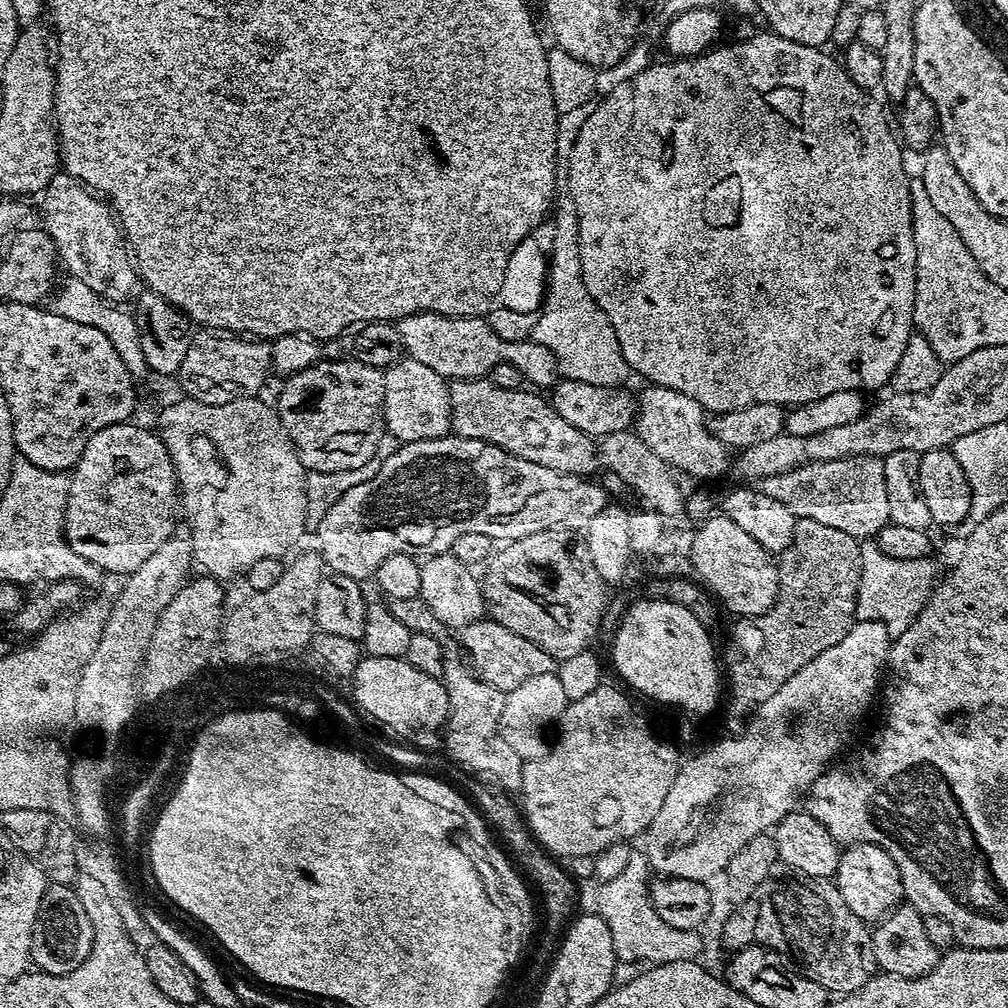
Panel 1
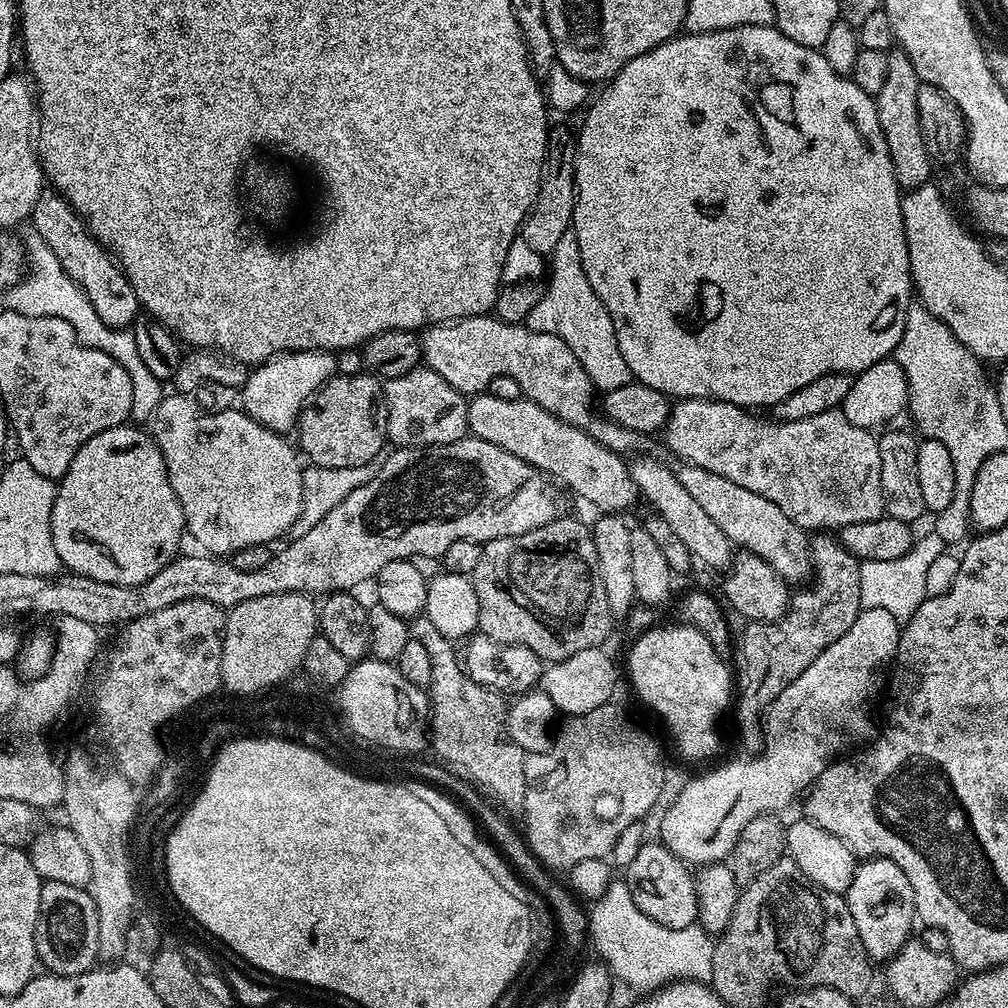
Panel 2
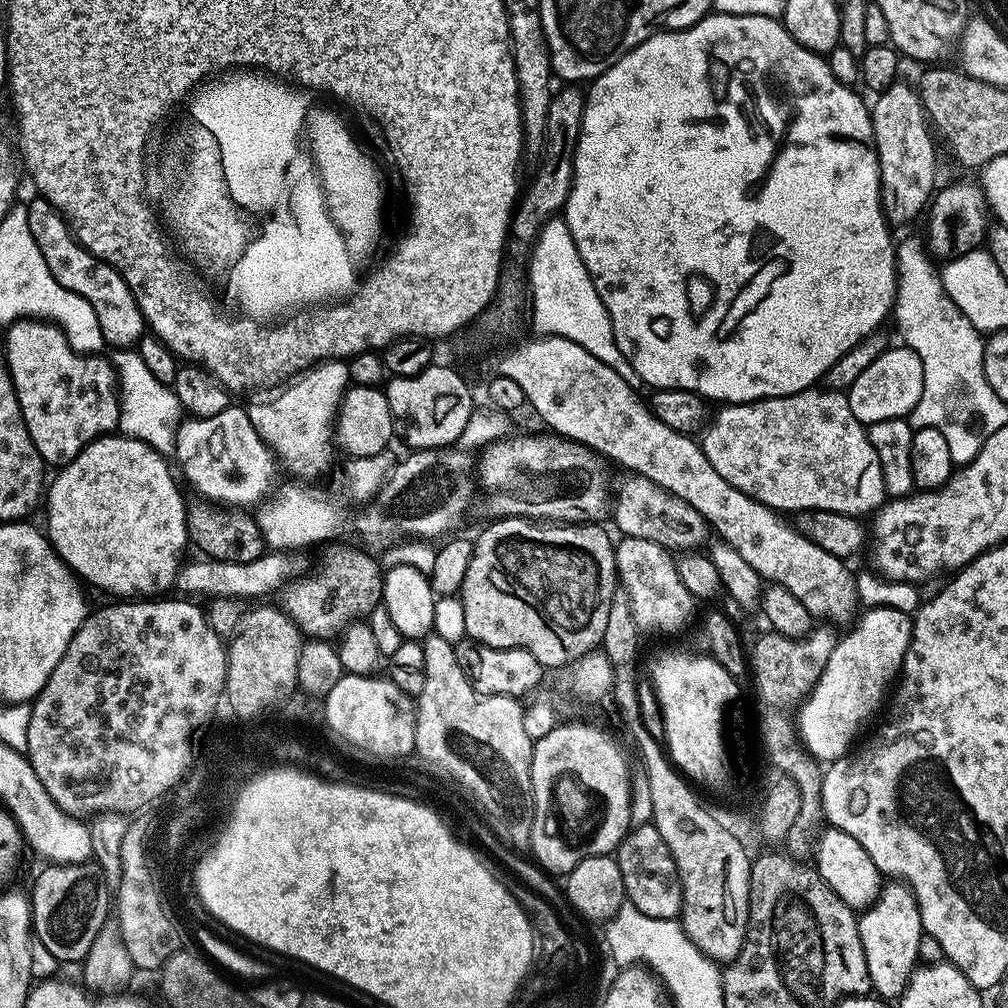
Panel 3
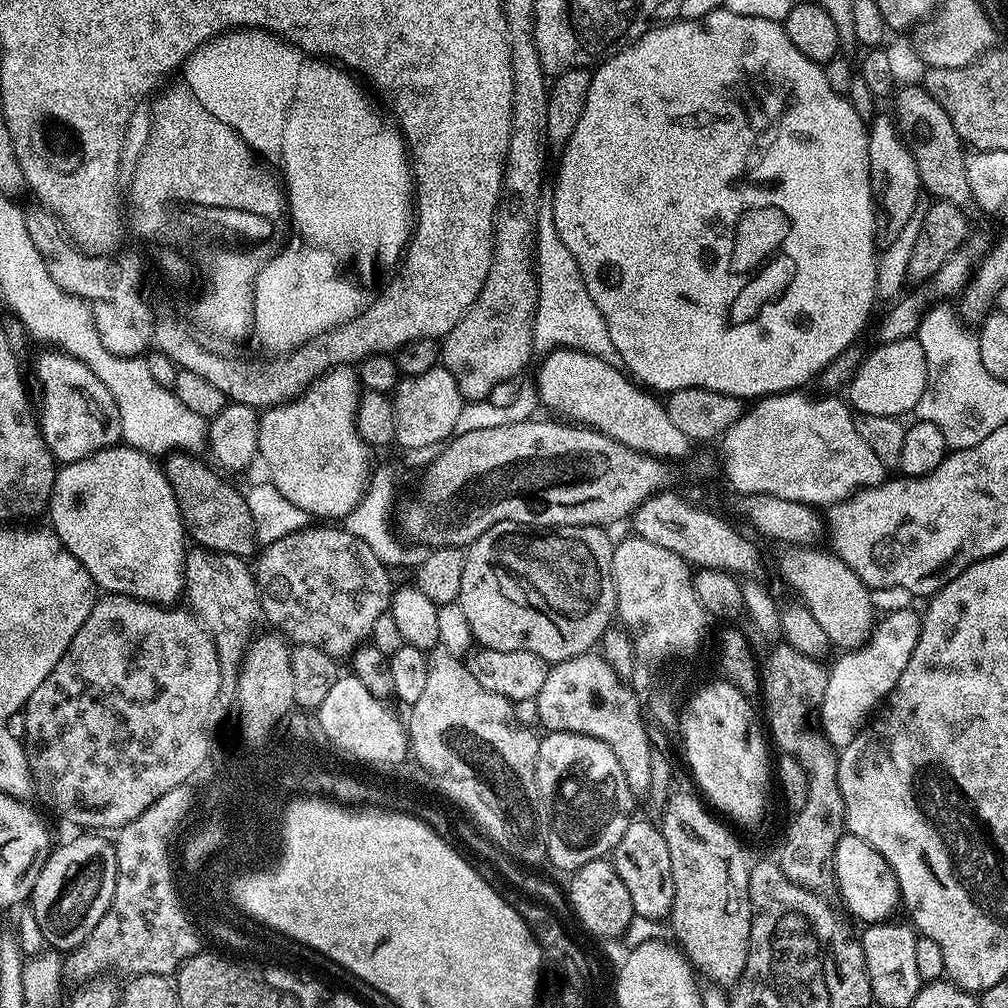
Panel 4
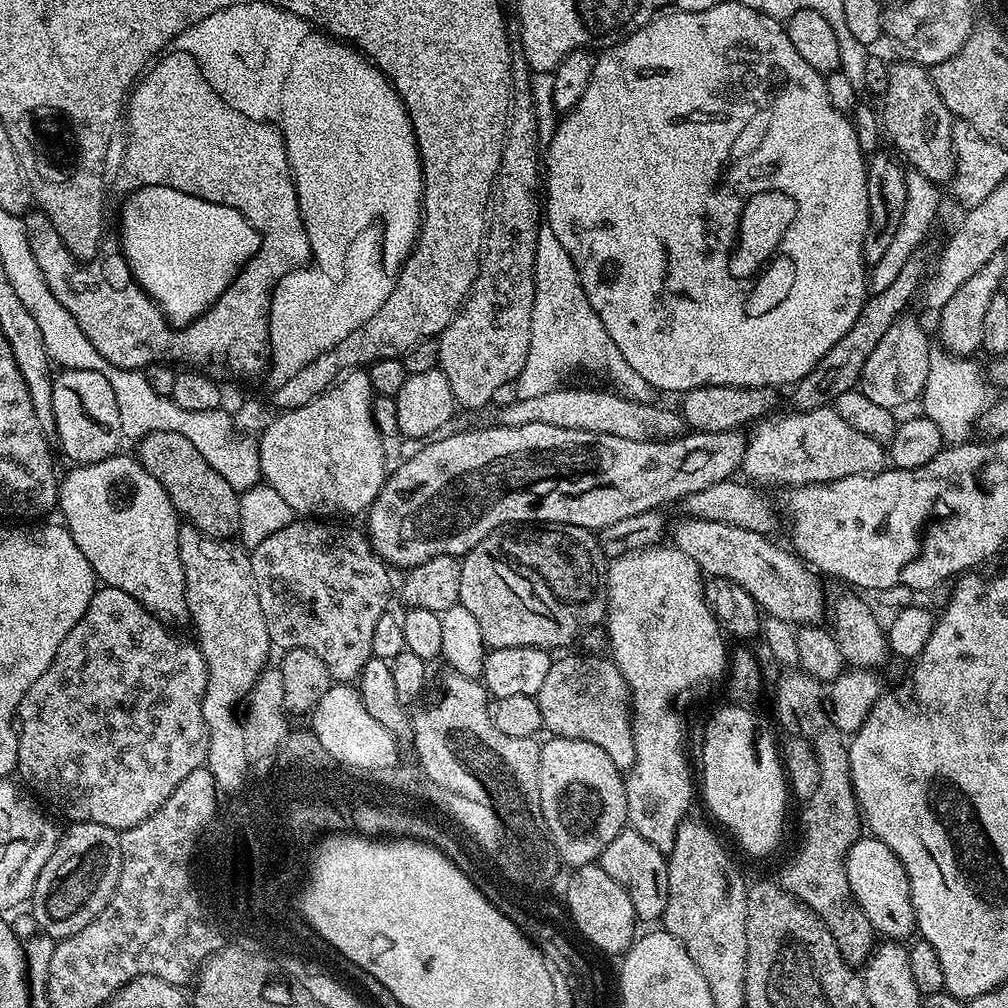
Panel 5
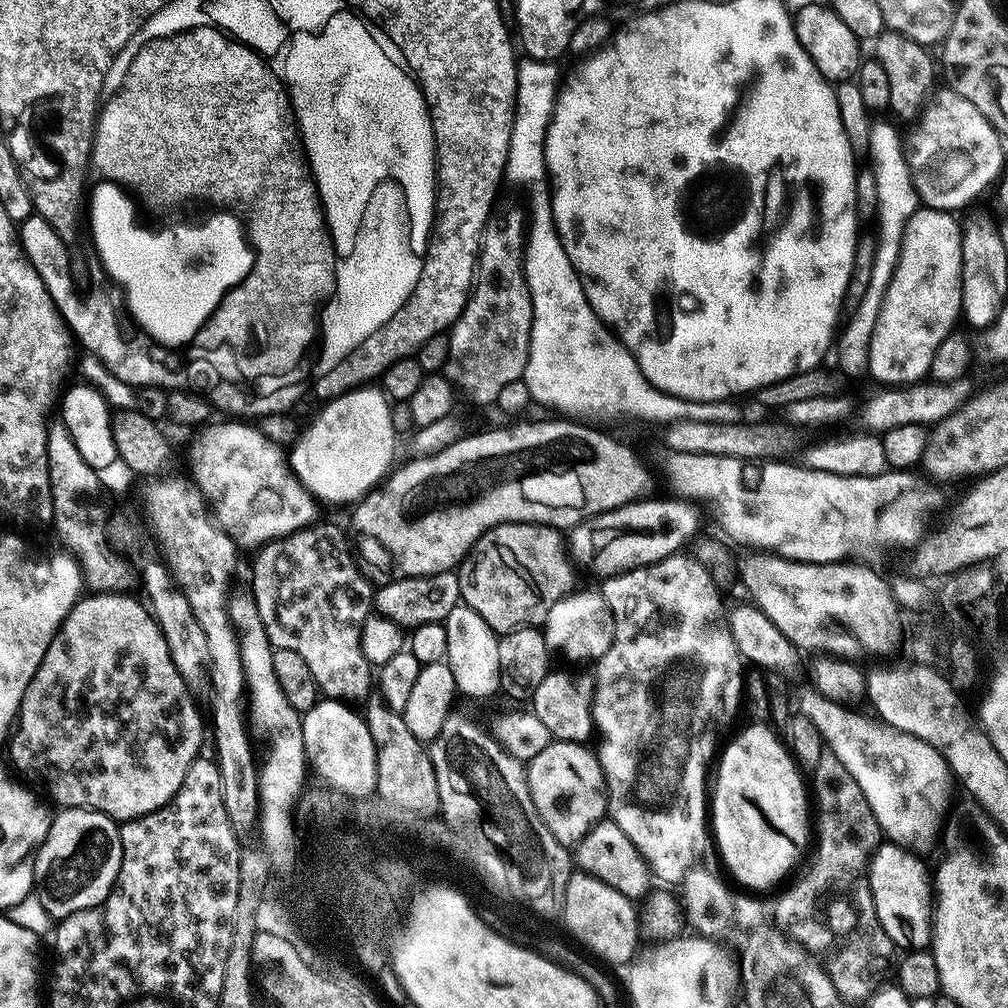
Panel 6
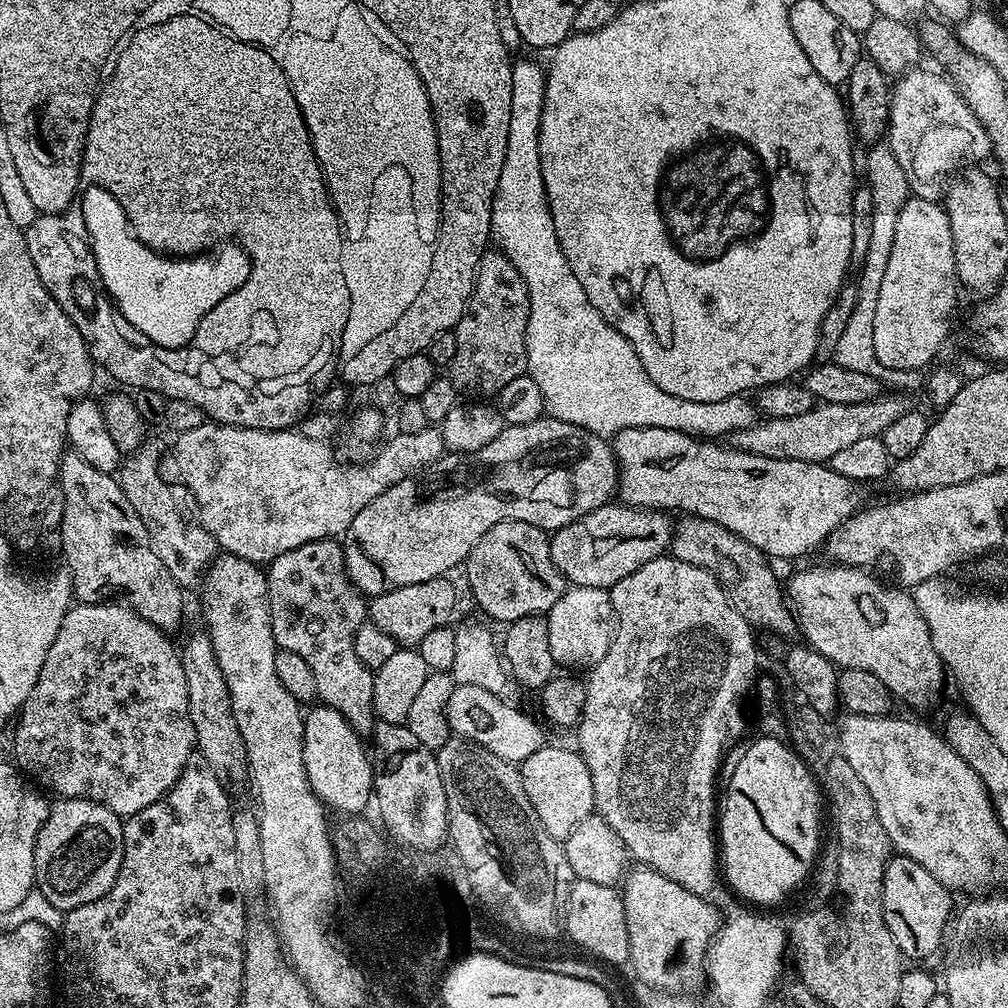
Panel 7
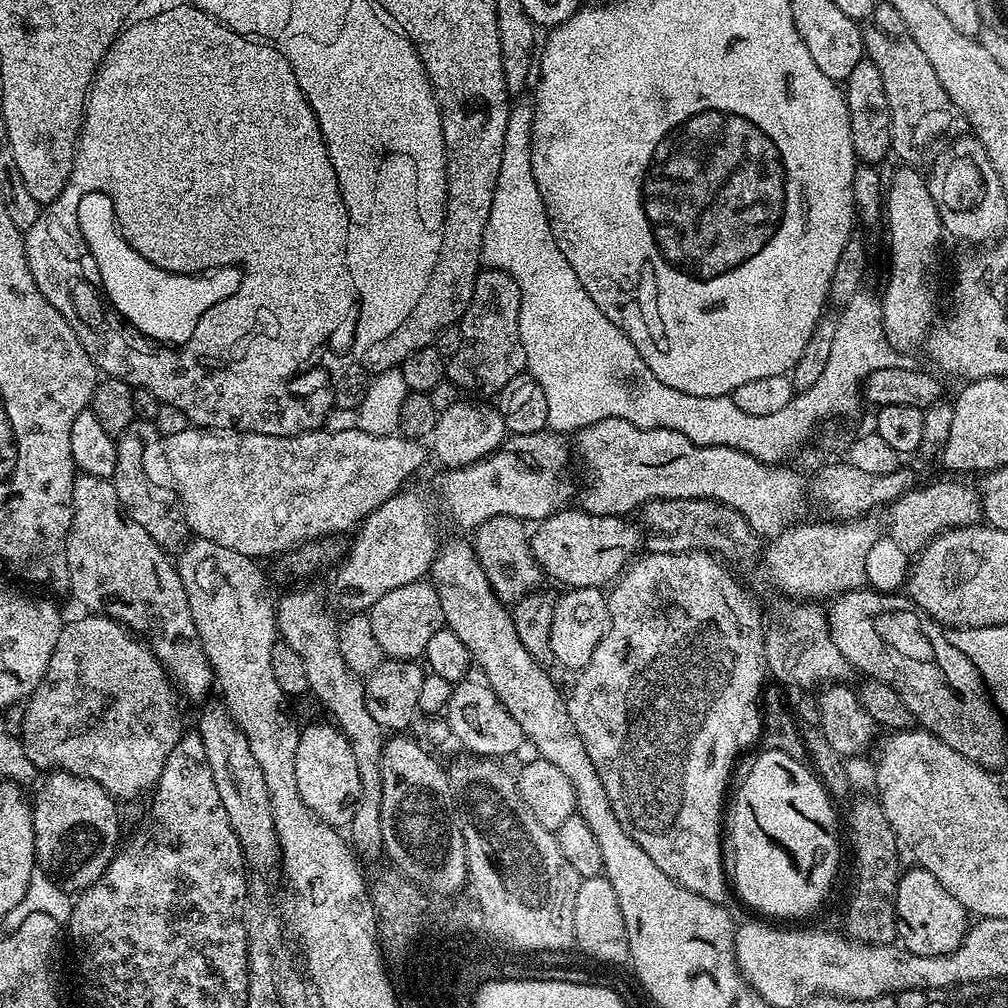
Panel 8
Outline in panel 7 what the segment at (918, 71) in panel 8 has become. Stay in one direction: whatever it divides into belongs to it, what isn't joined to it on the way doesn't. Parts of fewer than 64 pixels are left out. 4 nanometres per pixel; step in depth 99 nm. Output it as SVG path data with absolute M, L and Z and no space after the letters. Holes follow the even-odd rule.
M918 70L901 75L892 88L892 109L888 119L886 145L905 172L909 193L918 198L939 201L945 195L950 183L948 172L955 173L957 171L955 168L960 163L964 163L964 166L972 166L980 162L976 160L989 159L992 156L992 143L968 103L943 75L931 76L928 72L916 71Z

